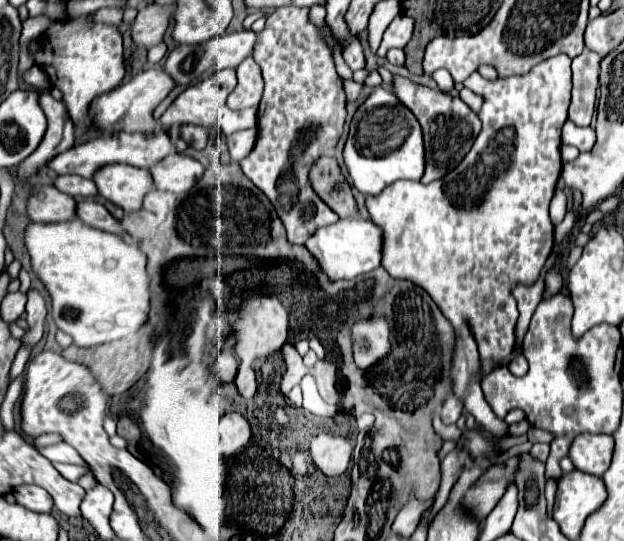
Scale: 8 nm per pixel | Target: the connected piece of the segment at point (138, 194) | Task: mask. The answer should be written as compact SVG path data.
M108 165L94 175L94 183L100 195L124 211L140 211L142 199L154 189L148 169L130 165Z

